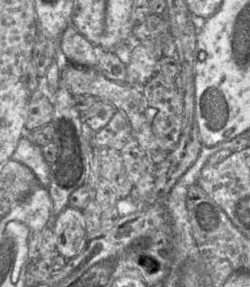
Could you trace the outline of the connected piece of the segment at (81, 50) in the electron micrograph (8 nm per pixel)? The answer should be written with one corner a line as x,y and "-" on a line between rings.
72,25
63,31
58,40
58,46
70,63
83,67
92,67
96,57
99,56
99,51
114,51
92,44

